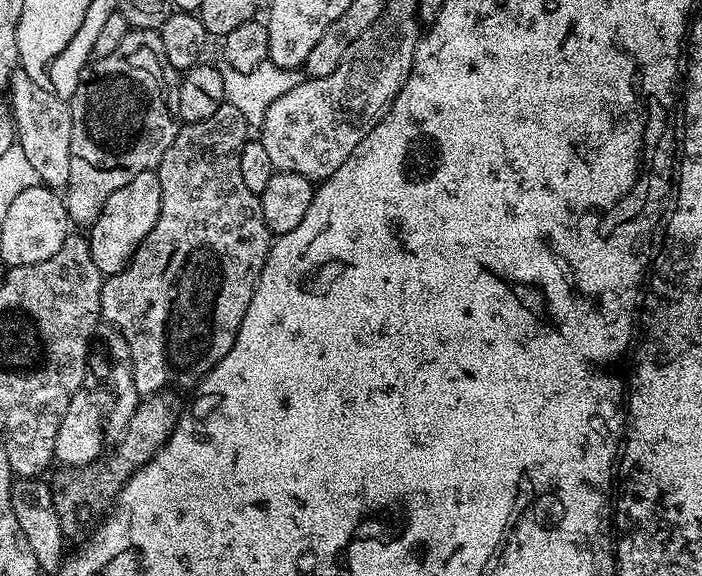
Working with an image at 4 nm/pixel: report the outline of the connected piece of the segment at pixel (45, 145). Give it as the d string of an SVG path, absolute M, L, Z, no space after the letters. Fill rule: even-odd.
M22 70L13 72L7 82L6 94L12 105L12 117L16 123L18 147L26 153L26 159L34 166L40 183L45 188L67 189L70 182L70 130L72 110L50 90L42 90L30 74Z

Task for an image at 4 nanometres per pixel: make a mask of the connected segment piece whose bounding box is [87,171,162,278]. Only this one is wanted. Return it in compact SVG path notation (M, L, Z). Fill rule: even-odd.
M155 171L143 172L138 174L138 178L130 178L130 182L122 186L122 190L114 190L114 194L106 198L106 206L102 206L98 218L87 233L90 254L94 258L94 266L98 266L101 277L113 276L127 268L146 234L154 230L161 202L160 179L156 177Z

